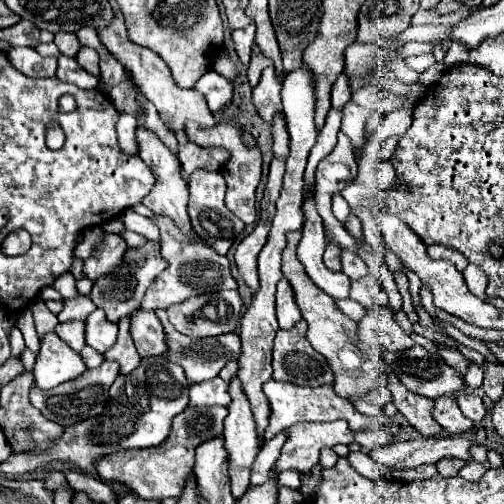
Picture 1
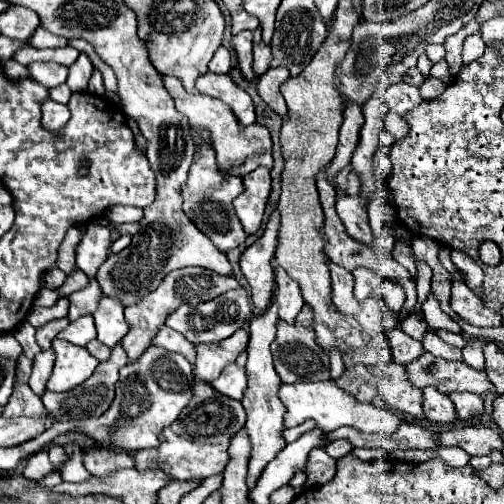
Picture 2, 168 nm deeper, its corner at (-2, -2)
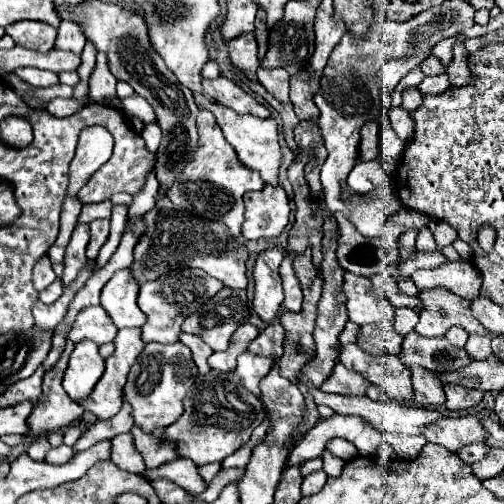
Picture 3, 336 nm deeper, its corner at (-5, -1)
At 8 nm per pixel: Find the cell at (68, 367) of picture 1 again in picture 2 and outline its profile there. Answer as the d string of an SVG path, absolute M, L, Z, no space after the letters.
M62 339L52 341L52 351L56 355L56 363L46 383L48 391L64 393L74 389L76 385L86 381L98 365L98 359L94 359L84 347L66 343Z

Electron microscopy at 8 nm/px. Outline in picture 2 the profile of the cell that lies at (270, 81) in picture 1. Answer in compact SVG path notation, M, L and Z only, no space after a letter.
M270 67L264 75L258 77L258 95L262 97L262 101L280 117L286 117L286 103L278 91L278 87L290 77L288 69L282 67Z

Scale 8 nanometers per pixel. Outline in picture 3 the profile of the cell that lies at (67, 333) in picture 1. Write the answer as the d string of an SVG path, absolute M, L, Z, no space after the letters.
M91 306L83 308L69 332L69 340L73 342L83 342L83 340L93 340L95 344L105 344L113 342L117 334L117 326L113 320L109 320L109 314L101 306Z

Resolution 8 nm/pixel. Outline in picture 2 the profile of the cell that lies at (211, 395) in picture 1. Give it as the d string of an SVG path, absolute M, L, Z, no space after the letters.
M234 363L228 365L218 379L210 381L210 387L216 389L218 393L230 397L230 399L242 399L242 391L246 389L246 371L242 367L236 367Z

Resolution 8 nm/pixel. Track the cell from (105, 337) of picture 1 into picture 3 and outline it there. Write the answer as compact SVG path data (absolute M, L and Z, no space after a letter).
M119 270L101 292L101 306L107 310L117 328L133 328L145 324L145 314L137 306L139 284L127 270Z

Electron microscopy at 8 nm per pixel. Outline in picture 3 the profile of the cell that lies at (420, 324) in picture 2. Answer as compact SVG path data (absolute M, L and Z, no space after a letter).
M433 288L433 290L425 290L419 292L419 298L423 300L423 310L421 310L421 318L419 324L415 328L415 332L419 336L445 336L445 332L451 326L461 326L465 328L469 334L485 334L495 338L495 334L489 334L471 314L469 308L469 300L451 294L449 290L441 290L441 288Z

